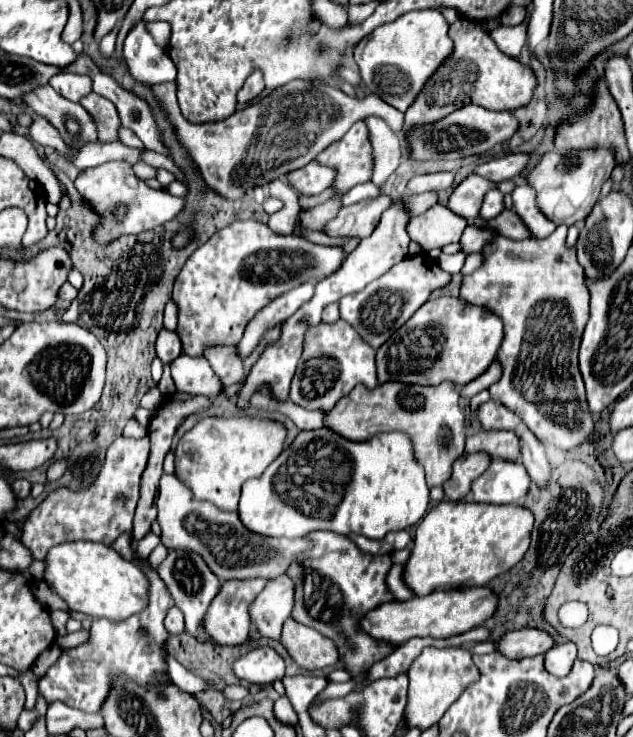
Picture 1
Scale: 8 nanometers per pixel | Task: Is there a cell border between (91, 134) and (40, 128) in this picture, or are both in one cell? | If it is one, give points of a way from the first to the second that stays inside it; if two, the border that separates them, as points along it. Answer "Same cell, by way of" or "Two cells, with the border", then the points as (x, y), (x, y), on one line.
Two cells, with the border (29, 111), (35, 111), (38, 115), (44, 116), (51, 122), (59, 131), (69, 152)

